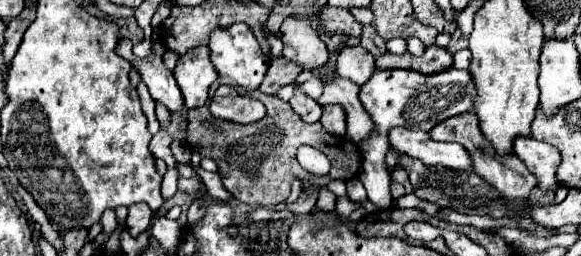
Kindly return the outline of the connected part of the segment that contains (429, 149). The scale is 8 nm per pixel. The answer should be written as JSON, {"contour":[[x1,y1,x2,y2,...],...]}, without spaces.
{"contour":[[396,127,390,131,390,143,398,151,420,159,424,165,442,165,452,171,472,173,472,157,460,143,438,143,428,137,424,131,410,131,406,127]]}

